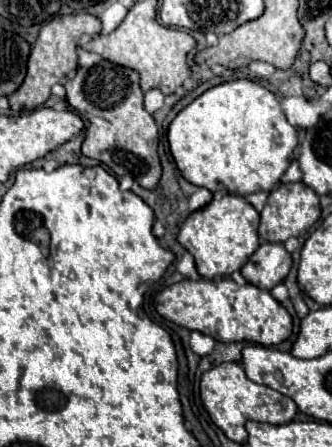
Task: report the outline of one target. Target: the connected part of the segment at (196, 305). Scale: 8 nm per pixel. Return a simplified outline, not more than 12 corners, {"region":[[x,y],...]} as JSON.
{"region":[[185,279],[157,313],[215,341],[279,345],[289,311],[233,279]]}

